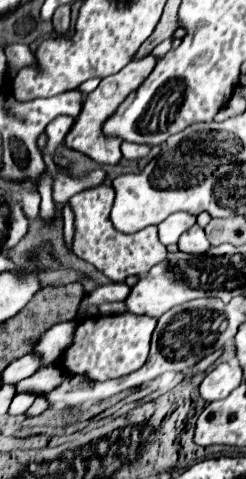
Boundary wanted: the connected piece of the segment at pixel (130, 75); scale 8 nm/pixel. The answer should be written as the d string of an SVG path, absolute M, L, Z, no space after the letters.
M150 54L150 56L142 58L142 60L132 60L132 62L130 62L128 66L124 66L120 72L116 72L116 74L112 74L112 76L106 76L106 78L100 82L100 86L84 98L82 112L80 112L80 116L74 120L68 136L64 138L64 146L86 154L88 158L96 160L98 164L116 164L116 162L122 158L122 154L120 154L120 140L118 140L118 138L106 138L106 136L102 134L102 124L104 124L104 120L106 120L108 116L114 114L114 110L126 100L126 96L128 96L132 90L136 90L136 88L148 78L148 74L152 72L154 66L156 66L156 58Z

